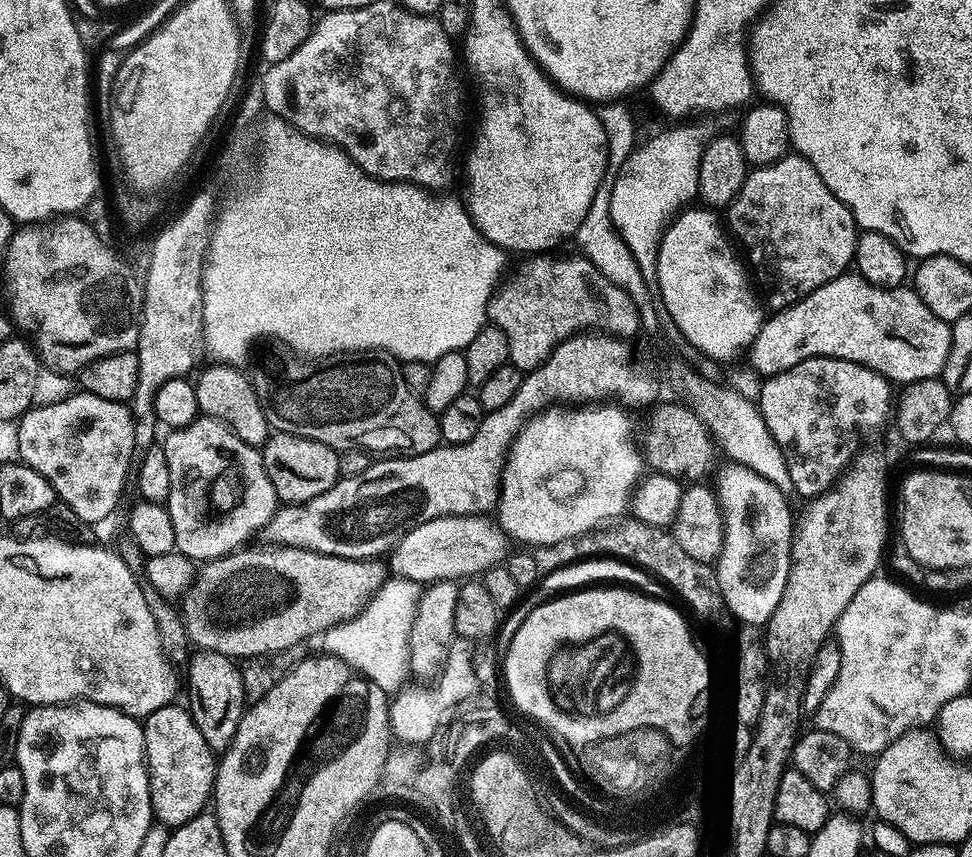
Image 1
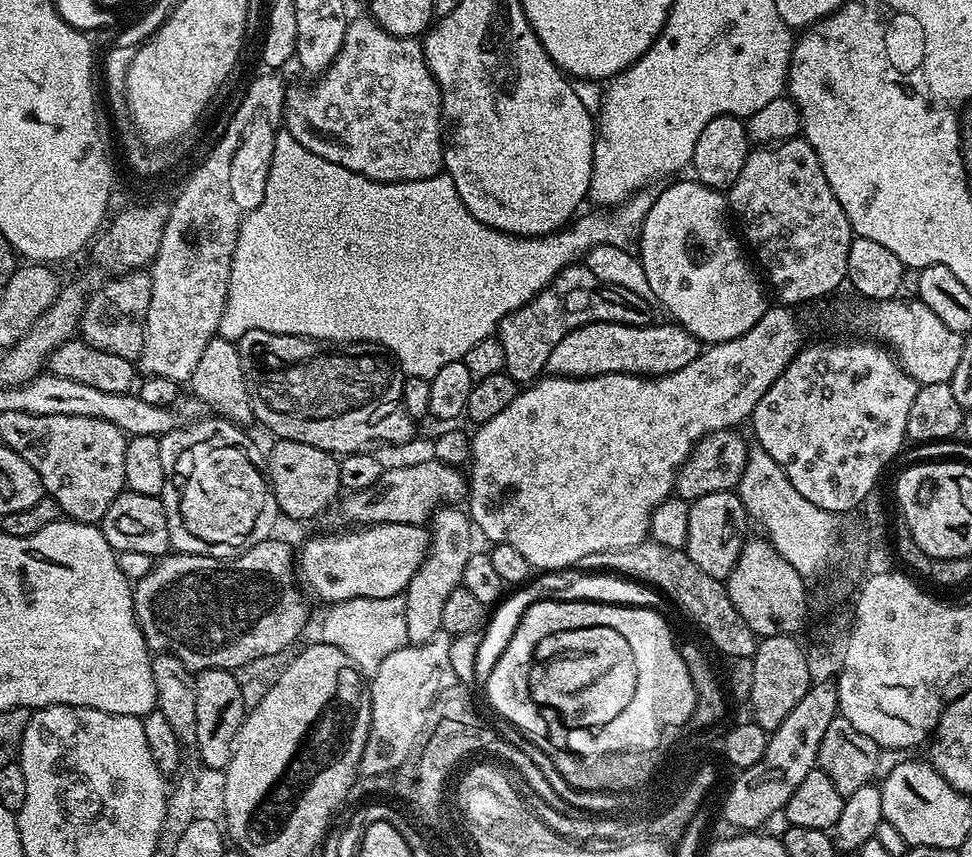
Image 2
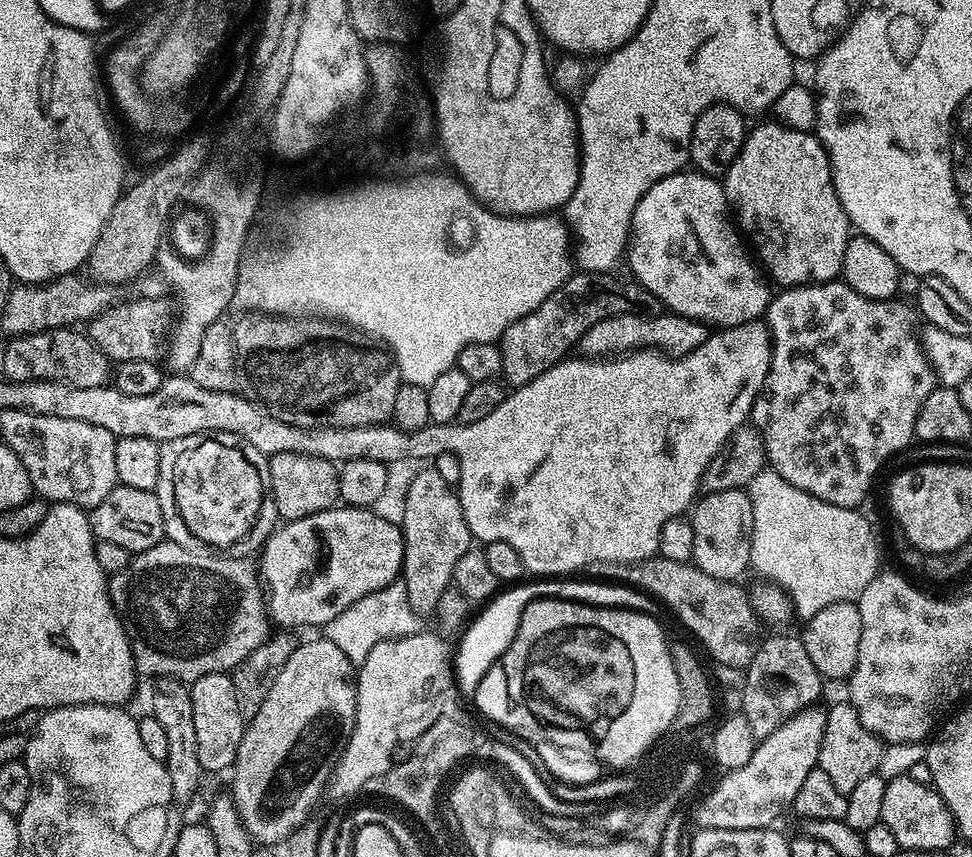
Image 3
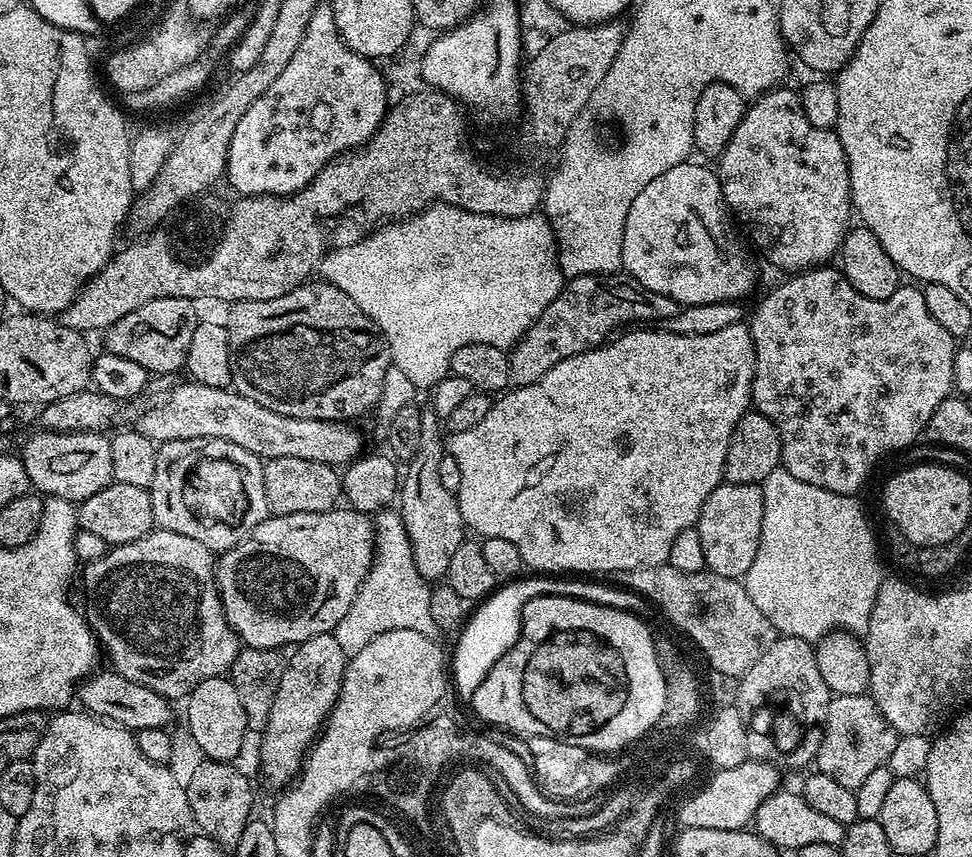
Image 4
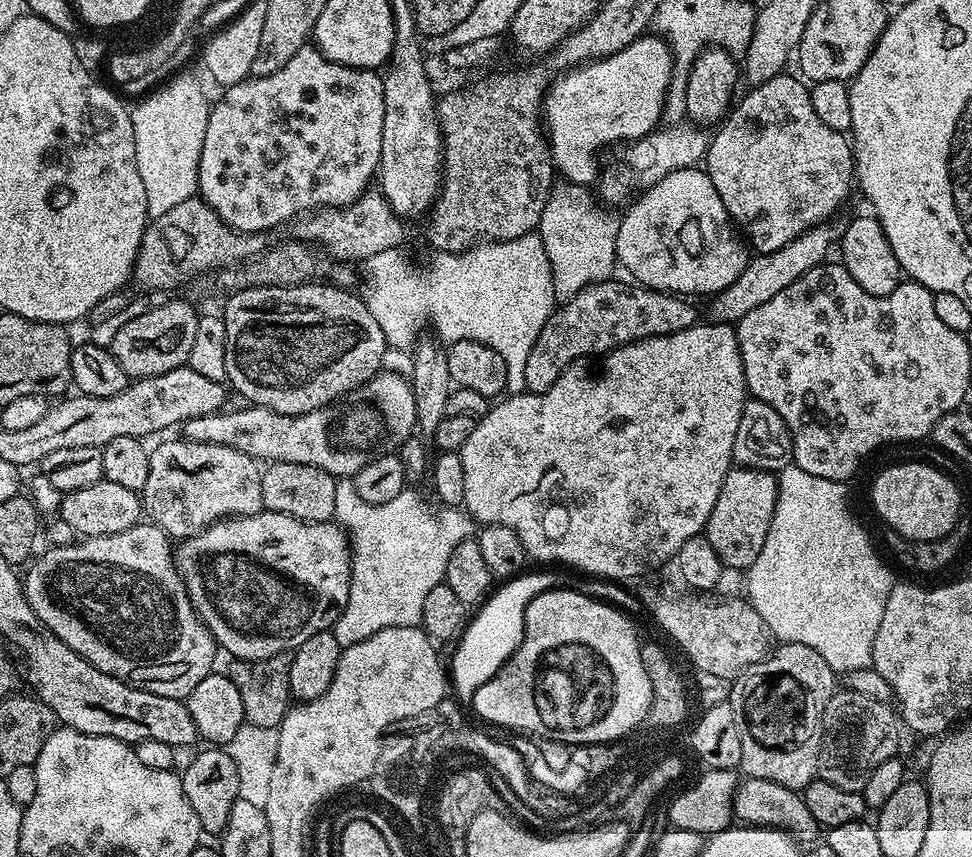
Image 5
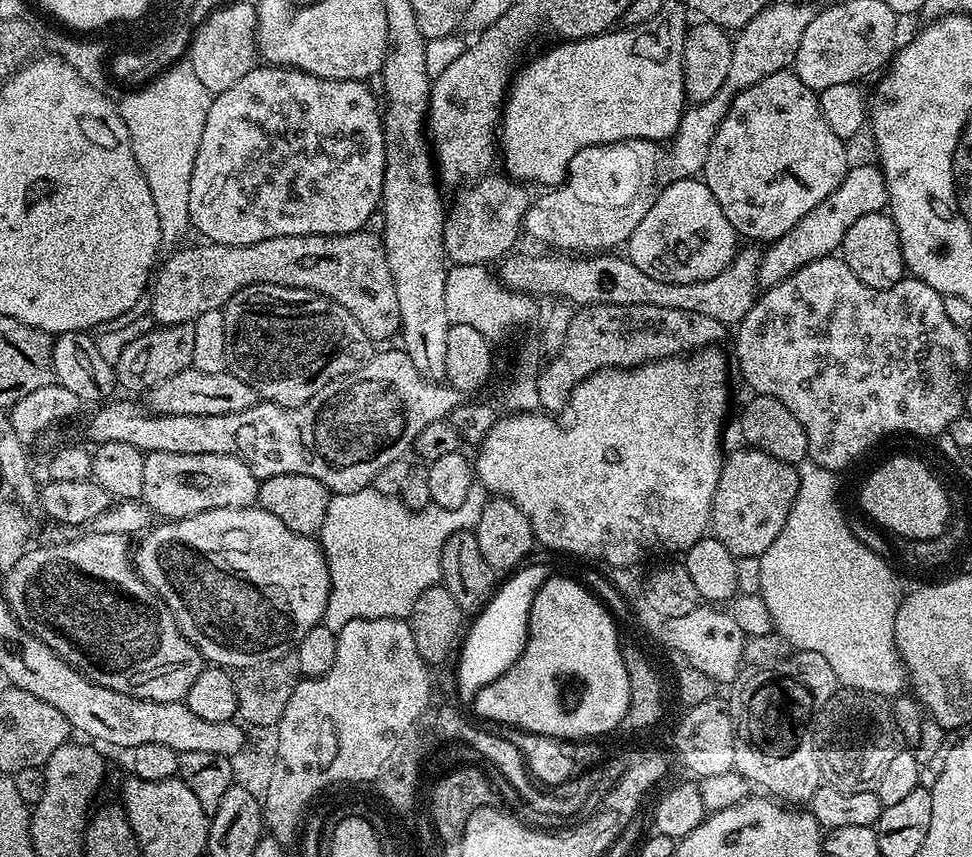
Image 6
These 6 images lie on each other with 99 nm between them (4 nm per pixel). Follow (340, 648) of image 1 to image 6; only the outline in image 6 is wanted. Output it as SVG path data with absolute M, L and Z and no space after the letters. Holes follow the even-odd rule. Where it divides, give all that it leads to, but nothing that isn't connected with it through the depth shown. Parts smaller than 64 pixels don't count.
M371 486L350 494L335 493L328 501L326 518L318 533L318 543L324 550L332 587L322 623L337 633L346 626L346 622L355 620L402 620L411 617L414 602L418 602L422 590L441 583L442 546L446 546L446 538L455 532L475 529L478 518L482 518L485 503L481 489L476 486L472 487L470 498L466 498L458 510L442 510L435 506L413 510L407 508L399 496L378 494Z

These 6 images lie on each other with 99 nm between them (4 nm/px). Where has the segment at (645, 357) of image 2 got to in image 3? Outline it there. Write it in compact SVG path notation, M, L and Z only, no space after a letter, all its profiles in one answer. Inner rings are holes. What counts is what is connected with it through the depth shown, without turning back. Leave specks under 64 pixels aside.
M667 310L661 316L639 316L627 312L607 316L602 318L602 322L594 322L594 326L582 334L578 348L588 358L611 358L637 350L655 350L663 352L669 358L675 358L698 350L708 335L710 328L703 320L691 320Z

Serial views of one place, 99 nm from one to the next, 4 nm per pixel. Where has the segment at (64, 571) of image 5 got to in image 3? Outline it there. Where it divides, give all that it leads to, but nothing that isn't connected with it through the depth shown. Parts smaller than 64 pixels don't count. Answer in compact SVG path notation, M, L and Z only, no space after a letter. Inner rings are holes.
M165 538L158 546L135 553L125 569L112 574L108 595L124 622L137 673L191 682L211 672L231 673L246 654L258 650L269 638L270 617L265 593L261 591L262 581L257 569L248 563L244 558L209 556L186 550Z

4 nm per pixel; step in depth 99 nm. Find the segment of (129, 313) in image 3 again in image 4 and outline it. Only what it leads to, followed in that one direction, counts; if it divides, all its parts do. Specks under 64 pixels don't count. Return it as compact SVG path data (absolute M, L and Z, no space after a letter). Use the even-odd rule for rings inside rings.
M158 298L154 302L146 302L146 306L130 310L126 318L118 318L114 326L106 329L107 351L130 358L130 362L138 362L138 366L146 366L150 374L181 371L190 350L190 338L194 338L198 323L196 308L197 305L186 298Z

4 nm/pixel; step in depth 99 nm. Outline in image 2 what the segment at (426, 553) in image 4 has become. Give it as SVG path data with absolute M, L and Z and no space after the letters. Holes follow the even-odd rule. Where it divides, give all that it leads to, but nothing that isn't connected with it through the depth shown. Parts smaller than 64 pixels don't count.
M441 506L432 513L428 556L402 593L406 602L408 644L430 642L442 630L442 610L446 607L446 598L461 587L466 562L470 562L474 551L472 532L474 536L469 513L465 509L463 512L460 506Z

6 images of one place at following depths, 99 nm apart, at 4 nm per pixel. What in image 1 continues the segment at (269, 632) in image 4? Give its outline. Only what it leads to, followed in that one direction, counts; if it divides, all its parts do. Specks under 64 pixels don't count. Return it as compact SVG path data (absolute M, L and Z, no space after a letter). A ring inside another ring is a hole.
M483 515L436 516L430 522L411 528L396 541L390 552L390 557L392 556L391 575L401 580L412 580L421 586L444 579L472 578L505 559L506 547L504 548L504 544L506 545L504 533L493 521L491 524Z

